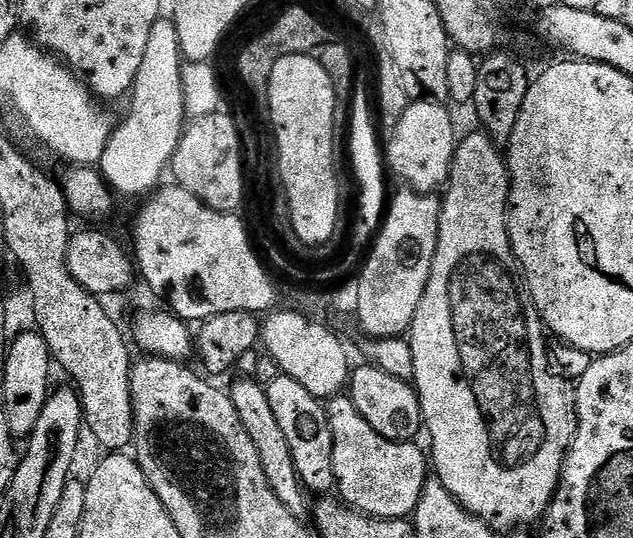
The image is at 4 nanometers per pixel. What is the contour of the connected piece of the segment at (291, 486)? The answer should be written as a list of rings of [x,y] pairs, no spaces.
[[[237,378],[233,388],[228,389],[231,402],[235,406],[235,414],[239,414],[239,422],[243,422],[243,430],[255,442],[255,450],[259,450],[259,462],[263,466],[263,474],[267,474],[267,486],[275,490],[275,498],[295,514],[299,521],[308,521],[311,516],[310,497],[303,487],[295,462],[291,458],[291,446],[287,446],[287,438],[283,430],[279,430],[279,422],[275,422],[275,410],[271,410],[271,402],[267,398],[265,388],[256,383],[253,378]]]

